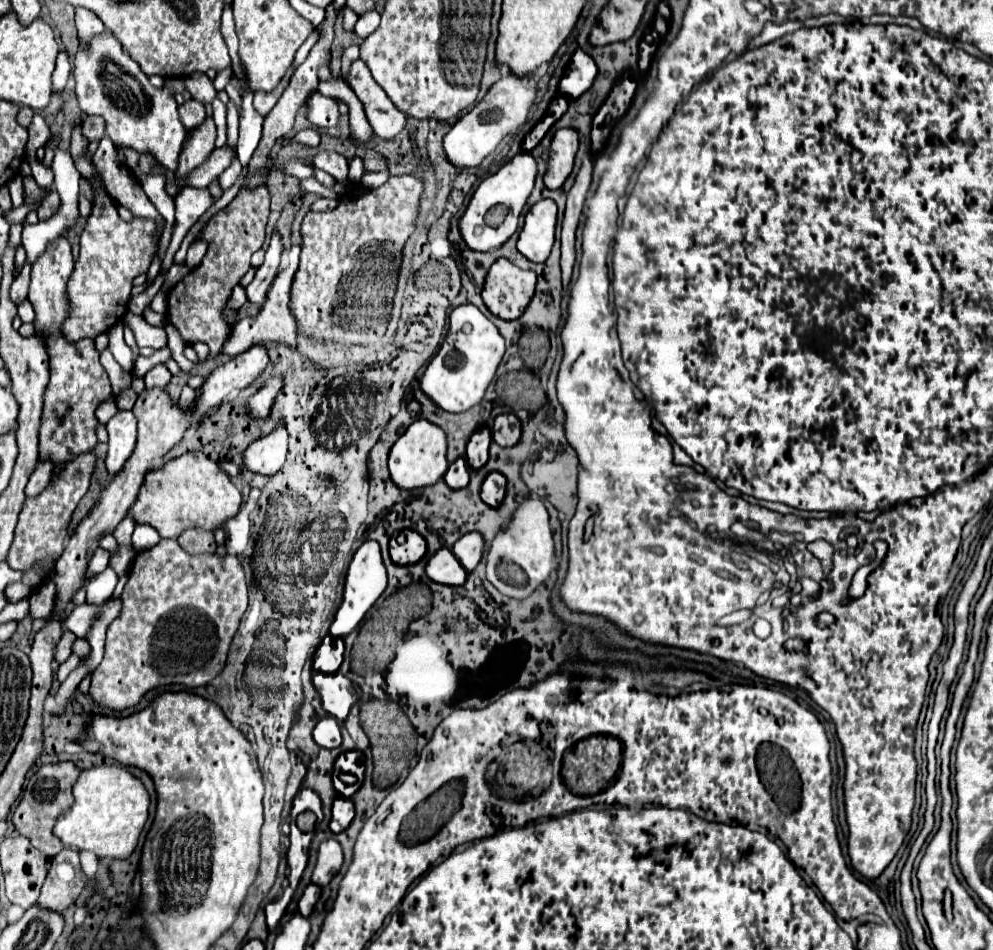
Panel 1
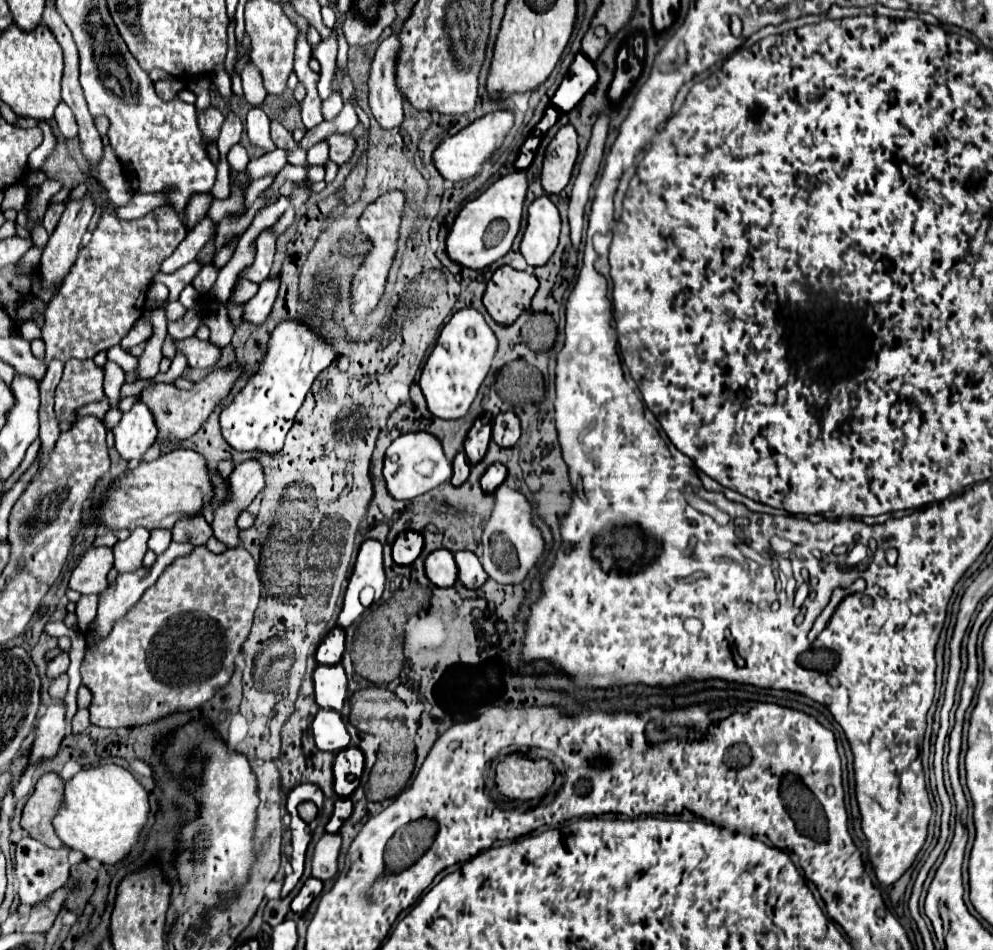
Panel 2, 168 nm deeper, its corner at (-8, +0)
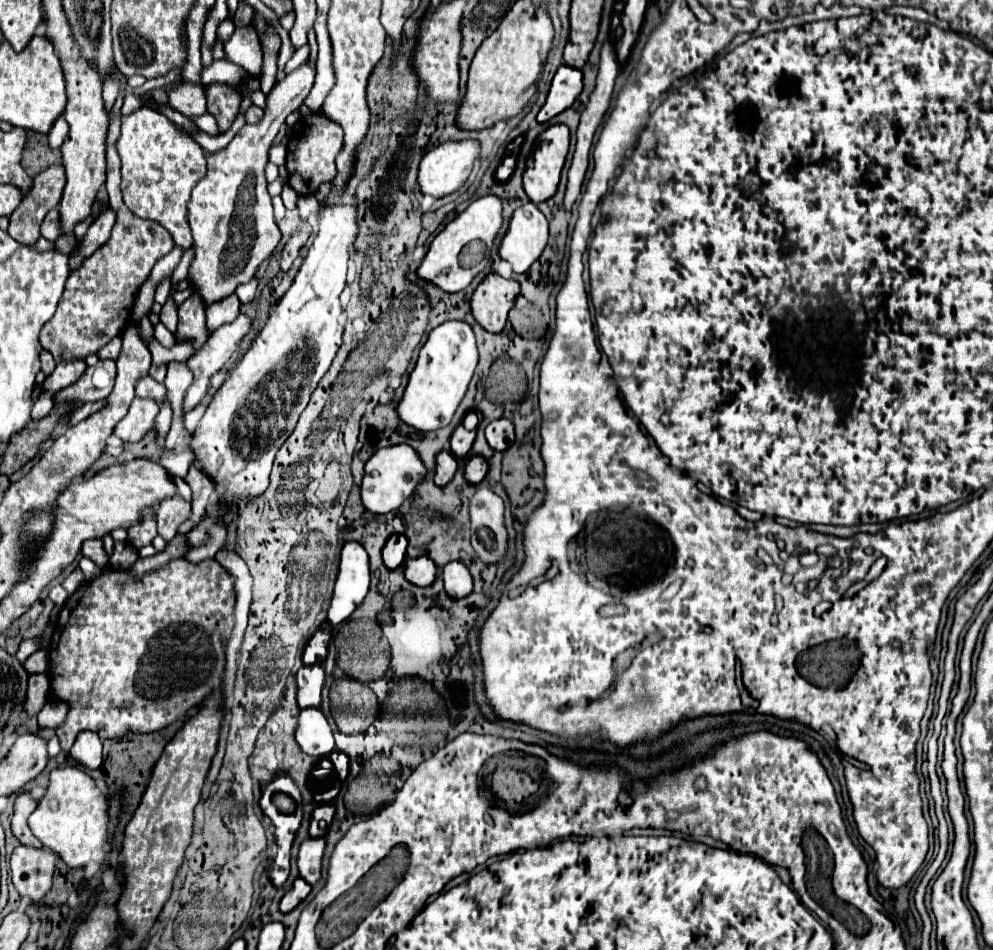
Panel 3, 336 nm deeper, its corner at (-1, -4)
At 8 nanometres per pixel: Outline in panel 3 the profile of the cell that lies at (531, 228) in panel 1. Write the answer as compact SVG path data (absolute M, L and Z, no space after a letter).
M528 202L512 214L498 254L502 260L510 262L516 274L522 274L540 258L546 242L548 220L532 202Z

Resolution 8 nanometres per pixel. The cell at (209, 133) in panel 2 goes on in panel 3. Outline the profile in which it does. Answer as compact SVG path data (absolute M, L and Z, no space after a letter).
M182 80L176 88L168 92L168 104L182 112L184 116L202 116L206 114L206 96L200 84Z

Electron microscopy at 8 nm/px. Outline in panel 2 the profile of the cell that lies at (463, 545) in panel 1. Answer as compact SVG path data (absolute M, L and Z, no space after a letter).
M459 550L459 552L455 552L455 562L457 562L457 568L459 568L459 580L467 588L483 586L483 582L487 580L487 574L485 574L475 552Z

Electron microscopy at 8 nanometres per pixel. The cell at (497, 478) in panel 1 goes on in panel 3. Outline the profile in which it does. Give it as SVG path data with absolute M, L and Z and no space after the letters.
M470 456L470 460L464 464L464 478L470 484L478 484L488 472L488 464L482 456Z

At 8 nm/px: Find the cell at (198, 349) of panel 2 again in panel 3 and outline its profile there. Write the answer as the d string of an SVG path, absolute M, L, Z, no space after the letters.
M240 314L232 324L220 326L208 338L204 348L186 362L194 374L194 382L186 390L186 396L182 402L184 414L194 410L204 400L204 396L208 394L212 376L230 360L230 356L236 352L238 340L242 340L250 332L250 328L252 328L252 320Z

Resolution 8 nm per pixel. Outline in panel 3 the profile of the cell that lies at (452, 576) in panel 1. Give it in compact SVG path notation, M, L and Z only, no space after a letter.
M426 556L410 558L410 560L406 558L402 564L402 572L404 572L404 578L414 586L430 586L436 576L434 562Z

